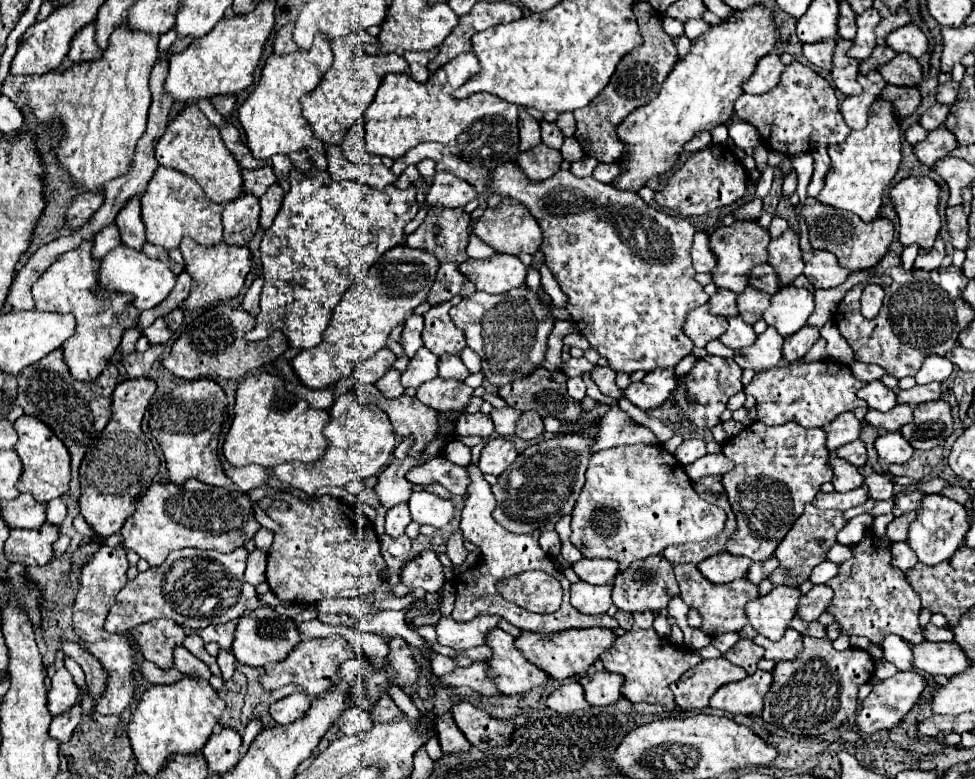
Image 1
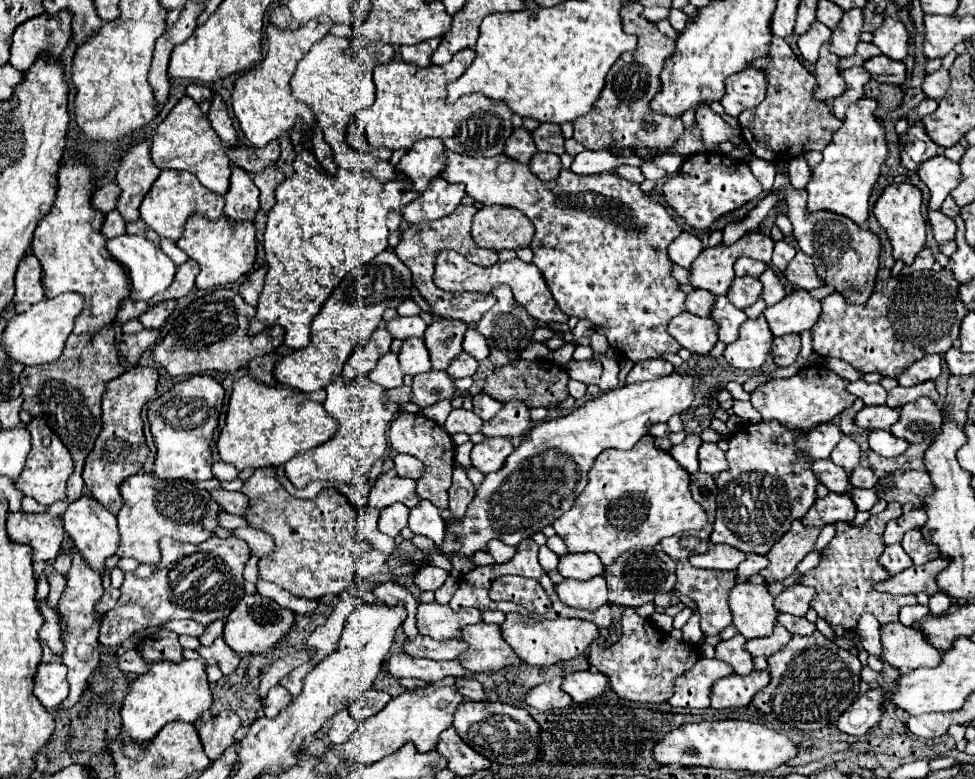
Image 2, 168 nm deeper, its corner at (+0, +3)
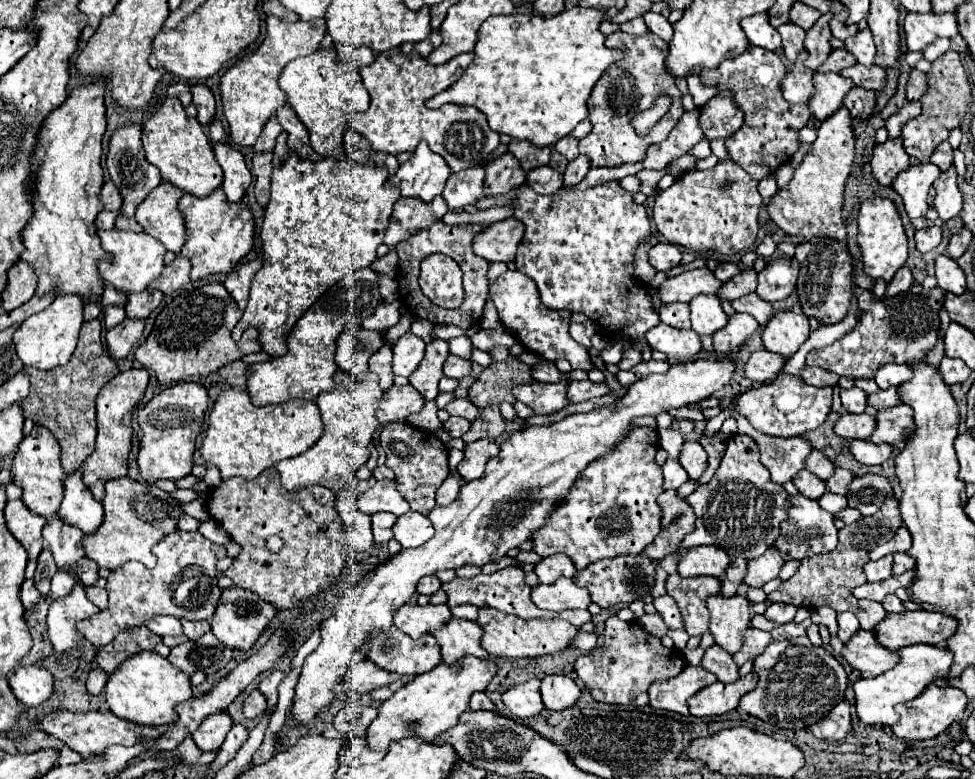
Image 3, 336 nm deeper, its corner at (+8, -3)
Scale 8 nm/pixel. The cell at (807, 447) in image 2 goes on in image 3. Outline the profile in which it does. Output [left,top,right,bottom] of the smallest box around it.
[752,433,814,483]

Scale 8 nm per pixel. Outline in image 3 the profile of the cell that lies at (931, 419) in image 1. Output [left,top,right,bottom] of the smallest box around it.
[870,405,916,447]

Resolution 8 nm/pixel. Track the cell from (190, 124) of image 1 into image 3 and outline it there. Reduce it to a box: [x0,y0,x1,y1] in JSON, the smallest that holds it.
[142,97,222,197]

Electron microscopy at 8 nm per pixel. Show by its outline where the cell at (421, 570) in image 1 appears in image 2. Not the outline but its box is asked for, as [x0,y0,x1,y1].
[414,565,448,591]

